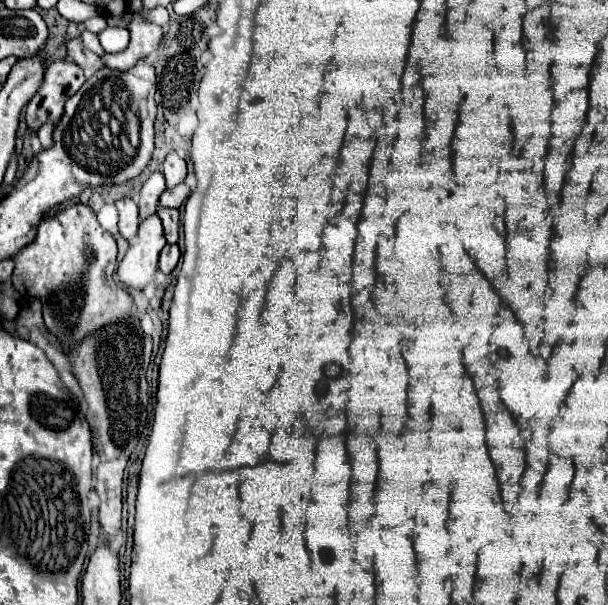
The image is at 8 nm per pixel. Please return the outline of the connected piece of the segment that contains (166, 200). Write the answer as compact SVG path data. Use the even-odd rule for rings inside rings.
M180 183L174 189L166 189L162 193L160 205L164 205L164 207L180 207L186 201L188 195L190 195L190 187L186 183Z

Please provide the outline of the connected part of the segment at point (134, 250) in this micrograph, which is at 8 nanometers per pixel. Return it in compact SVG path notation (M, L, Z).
M158 213L142 219L134 243L130 243L130 249L118 265L118 279L122 285L144 289L158 271L158 257L164 245L166 237Z

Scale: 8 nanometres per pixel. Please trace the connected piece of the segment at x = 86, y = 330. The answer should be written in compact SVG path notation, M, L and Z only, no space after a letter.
M76 203L40 221L36 239L12 257L16 263L12 279L16 287L22 285L28 293L40 297L46 327L58 335L68 349L102 325L132 315L134 301L130 293L114 281L116 255L118 245L112 233L100 227L90 205Z

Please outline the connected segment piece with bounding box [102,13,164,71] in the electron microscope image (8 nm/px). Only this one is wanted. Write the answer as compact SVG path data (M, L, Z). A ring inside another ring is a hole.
M134 13L130 21L130 45L120 53L104 53L102 61L108 69L128 71L158 47L162 35L164 31L160 25L144 19L140 13Z

